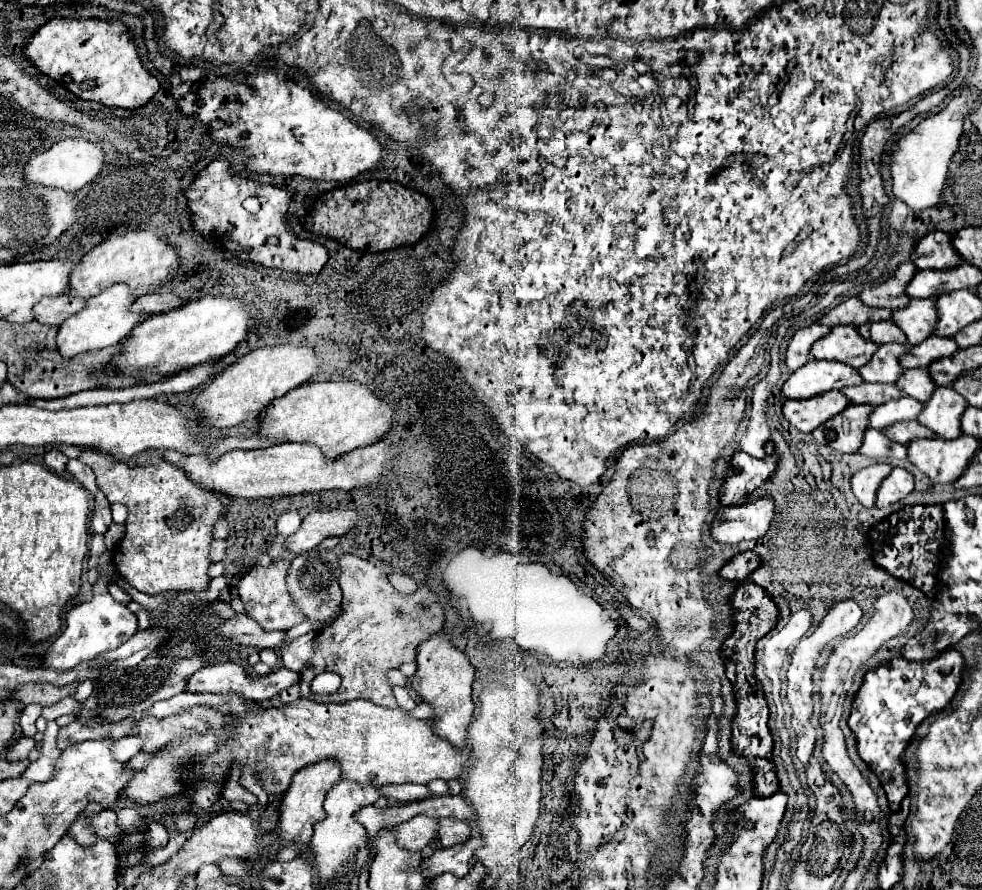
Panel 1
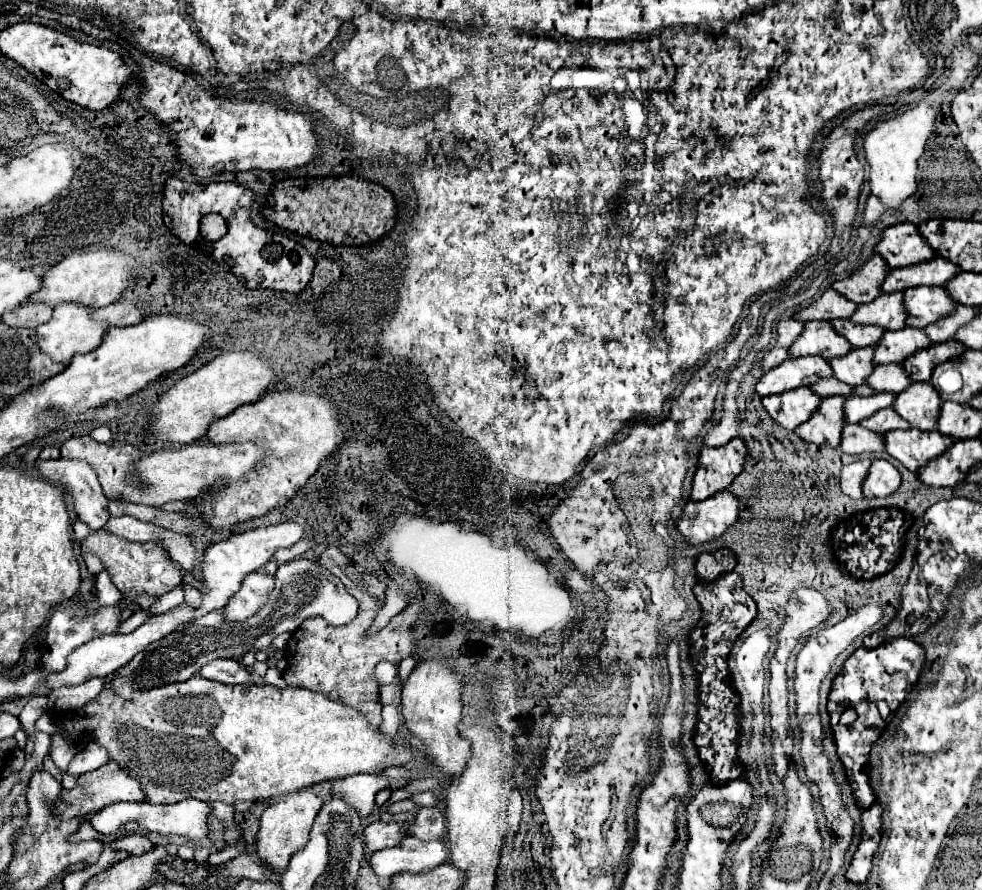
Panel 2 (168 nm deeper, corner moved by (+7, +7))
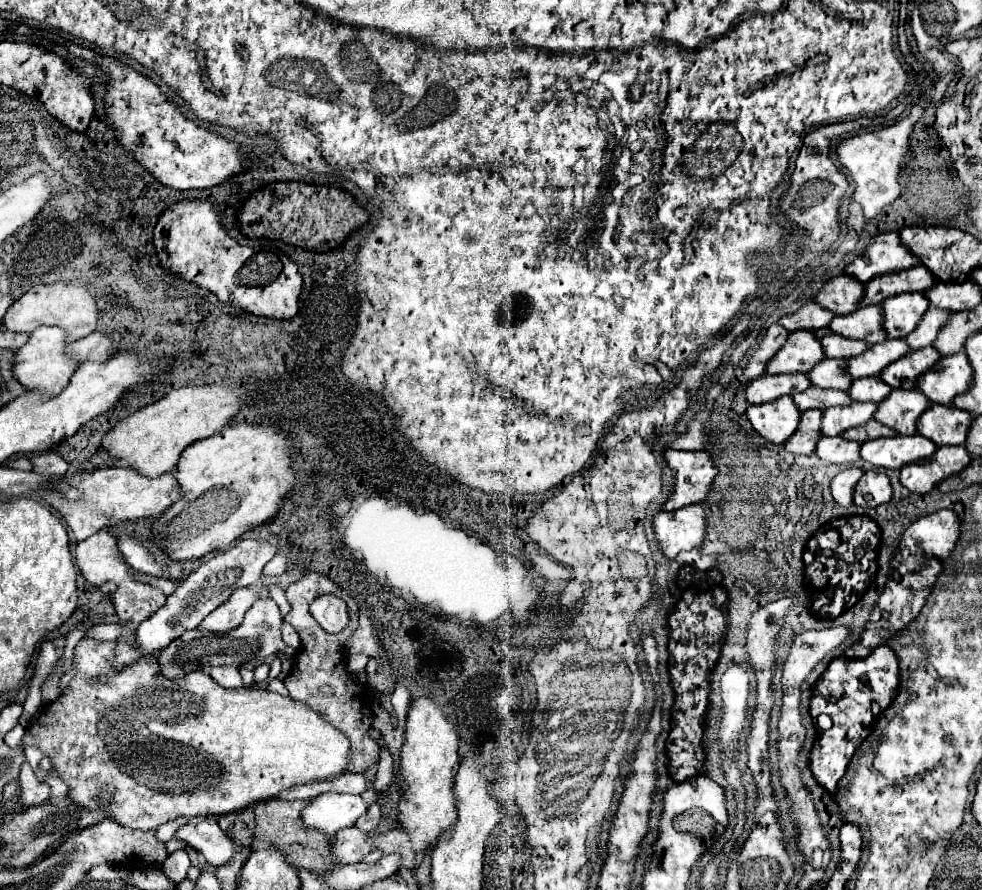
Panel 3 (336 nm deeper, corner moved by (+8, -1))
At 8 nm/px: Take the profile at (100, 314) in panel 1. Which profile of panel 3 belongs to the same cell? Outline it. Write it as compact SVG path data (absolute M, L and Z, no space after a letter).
M40 326L34 330L27 343L15 354L15 378L29 390L41 390L45 396L55 396L61 392L69 384L71 372L75 370L71 358L65 354L67 344L63 338L63 330L59 327Z

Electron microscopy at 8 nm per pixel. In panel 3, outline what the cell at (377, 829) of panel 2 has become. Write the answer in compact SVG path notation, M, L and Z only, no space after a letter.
M345 828L335 834L335 860L341 864L357 864L367 856L373 846L371 834L359 830L359 828Z

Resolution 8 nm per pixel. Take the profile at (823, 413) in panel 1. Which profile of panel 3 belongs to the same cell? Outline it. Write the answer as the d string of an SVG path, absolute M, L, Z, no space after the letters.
M791 396L779 398L775 402L767 402L761 406L749 406L747 416L753 424L753 428L769 442L783 444L789 440L797 426L801 412L797 410L797 404Z

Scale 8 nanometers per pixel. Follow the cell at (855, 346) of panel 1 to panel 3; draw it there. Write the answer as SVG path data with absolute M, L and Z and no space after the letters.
M797 330L789 334L785 346L769 362L767 374L791 374L809 372L815 364L825 360L819 338L809 330Z

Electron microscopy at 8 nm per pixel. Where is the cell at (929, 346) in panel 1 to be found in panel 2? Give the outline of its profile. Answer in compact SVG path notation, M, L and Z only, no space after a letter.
M906 326L896 332L884 332L882 340L874 348L874 364L900 364L928 344L930 338L926 338L924 330Z

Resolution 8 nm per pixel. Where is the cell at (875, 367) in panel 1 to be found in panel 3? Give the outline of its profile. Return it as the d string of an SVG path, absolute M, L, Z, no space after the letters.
M823 360L809 372L809 380L819 388L835 388L847 392L851 386L849 372L845 370L845 360Z

